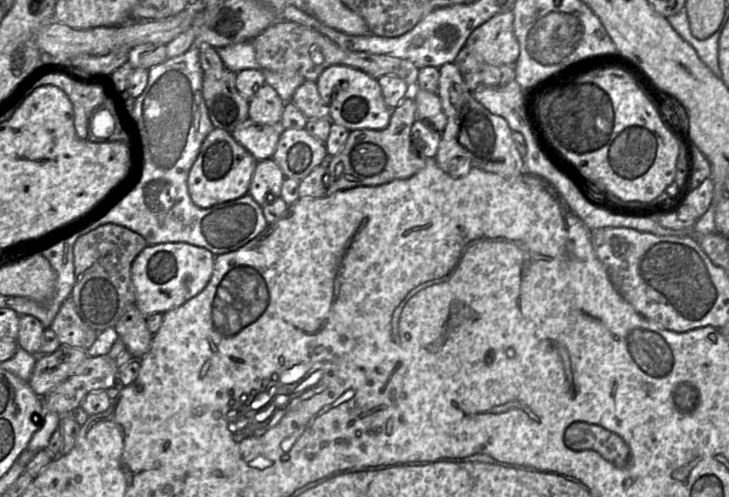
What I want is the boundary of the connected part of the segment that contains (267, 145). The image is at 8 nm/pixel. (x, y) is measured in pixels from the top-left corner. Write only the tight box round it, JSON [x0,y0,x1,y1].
[231,118,281,161]

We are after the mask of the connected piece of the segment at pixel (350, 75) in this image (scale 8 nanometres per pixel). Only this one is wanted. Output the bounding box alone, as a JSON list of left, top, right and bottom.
[316,64,392,131]

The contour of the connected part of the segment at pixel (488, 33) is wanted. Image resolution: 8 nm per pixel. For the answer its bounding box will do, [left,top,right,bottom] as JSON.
[464,9,520,65]

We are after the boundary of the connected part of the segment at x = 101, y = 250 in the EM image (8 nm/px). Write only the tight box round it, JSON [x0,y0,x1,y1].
[70,223,148,332]

